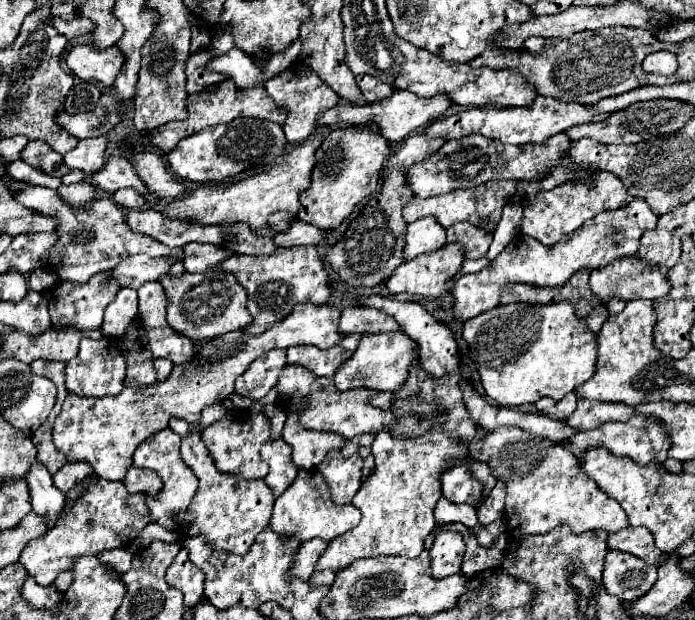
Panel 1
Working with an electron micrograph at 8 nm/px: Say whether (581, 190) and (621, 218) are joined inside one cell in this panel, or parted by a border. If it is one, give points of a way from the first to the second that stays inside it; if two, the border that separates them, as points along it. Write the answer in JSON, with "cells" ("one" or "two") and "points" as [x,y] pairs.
{"cells":"two","points":[[560,242],[565,236],[570,236],[574,231],[582,227],[586,221],[593,219],[596,215],[602,214],[604,211],[621,209],[635,198]]}

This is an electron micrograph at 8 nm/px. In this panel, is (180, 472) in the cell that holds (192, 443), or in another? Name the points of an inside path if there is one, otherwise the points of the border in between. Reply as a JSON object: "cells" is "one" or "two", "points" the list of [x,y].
{"cells":"two","points":[[180,532],[186,511],[199,485],[198,478],[181,458],[181,436]]}

